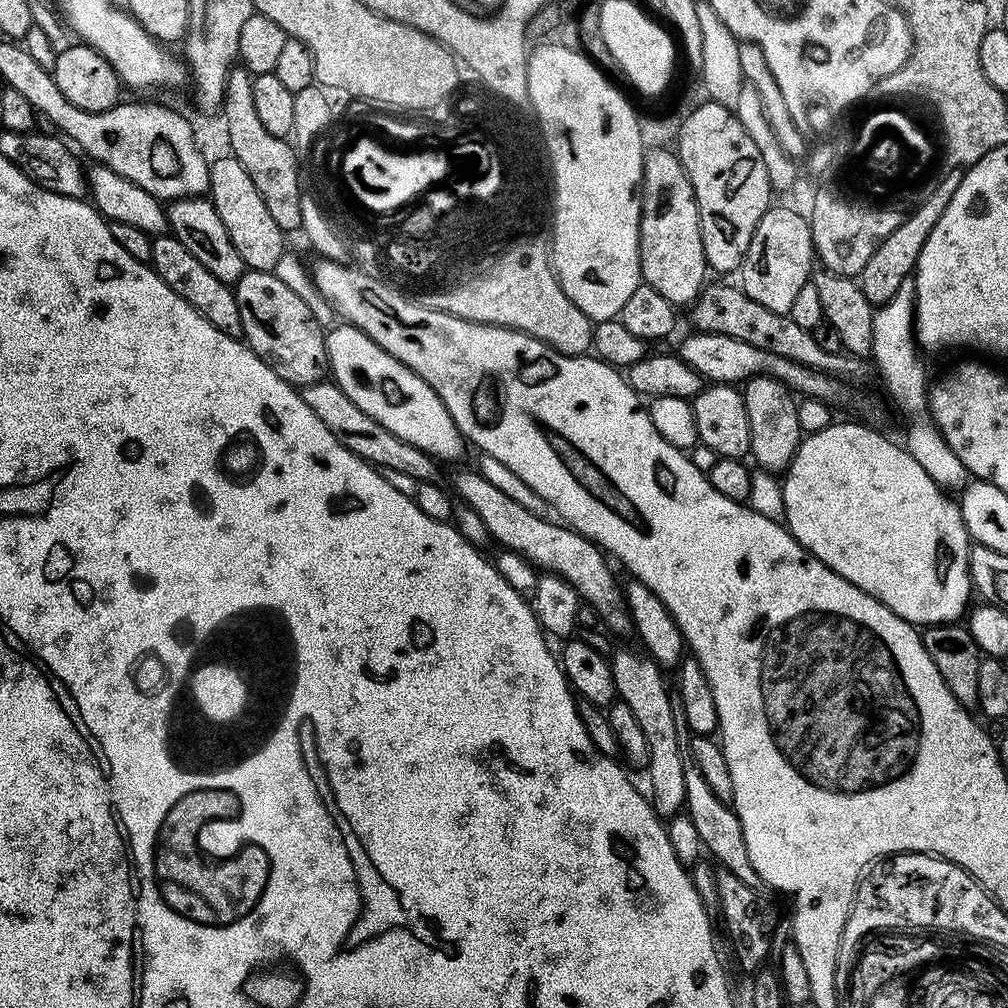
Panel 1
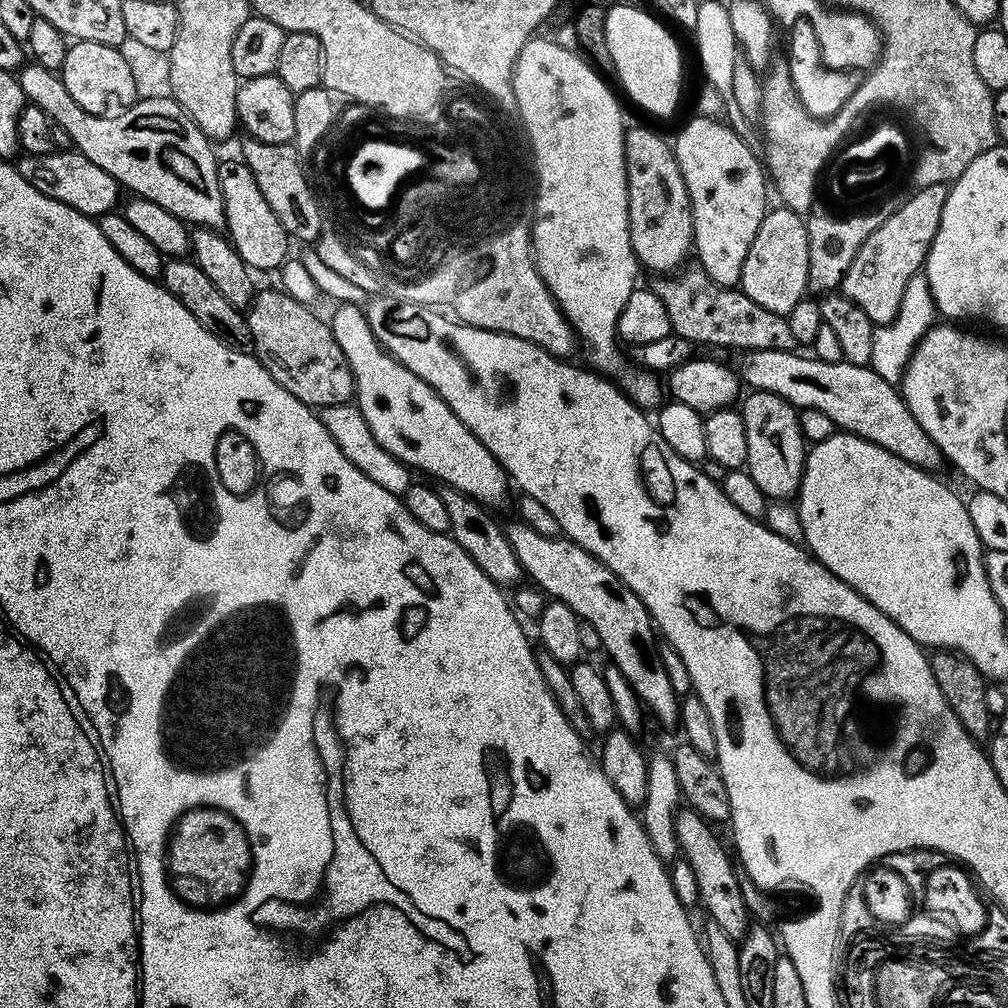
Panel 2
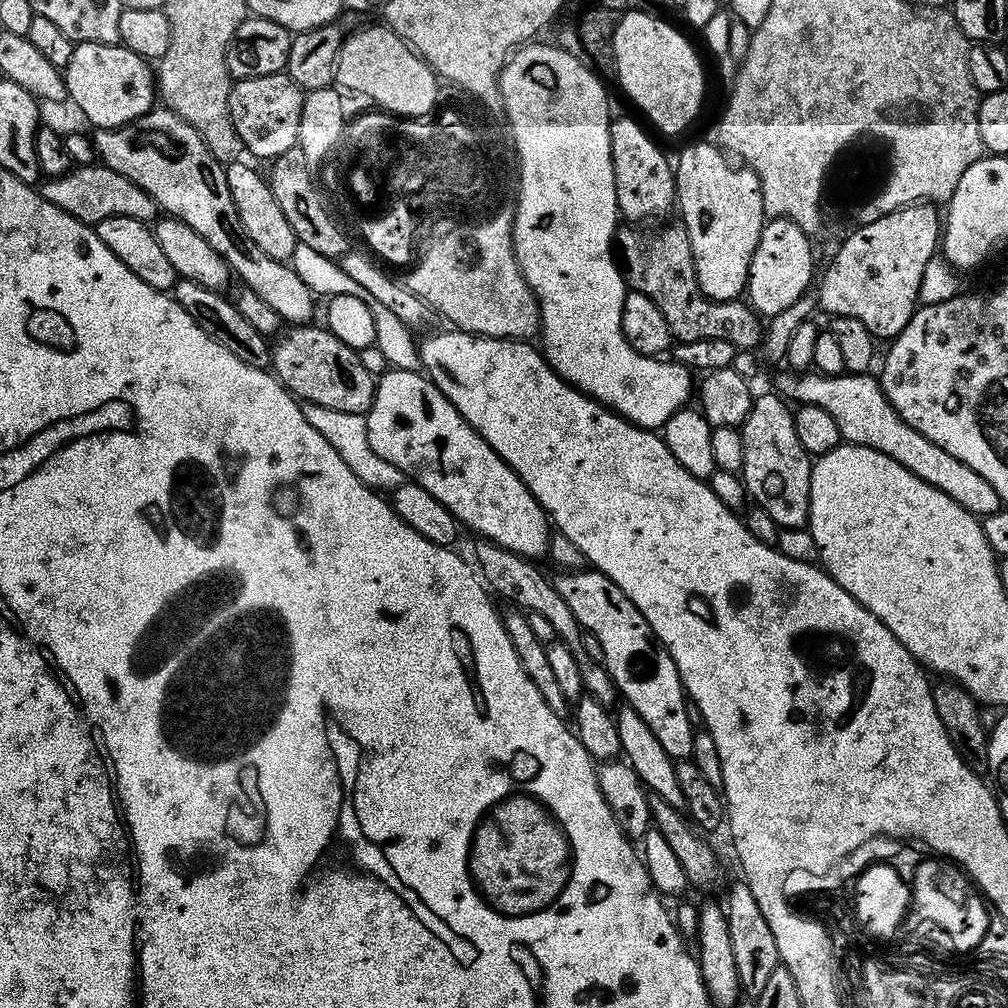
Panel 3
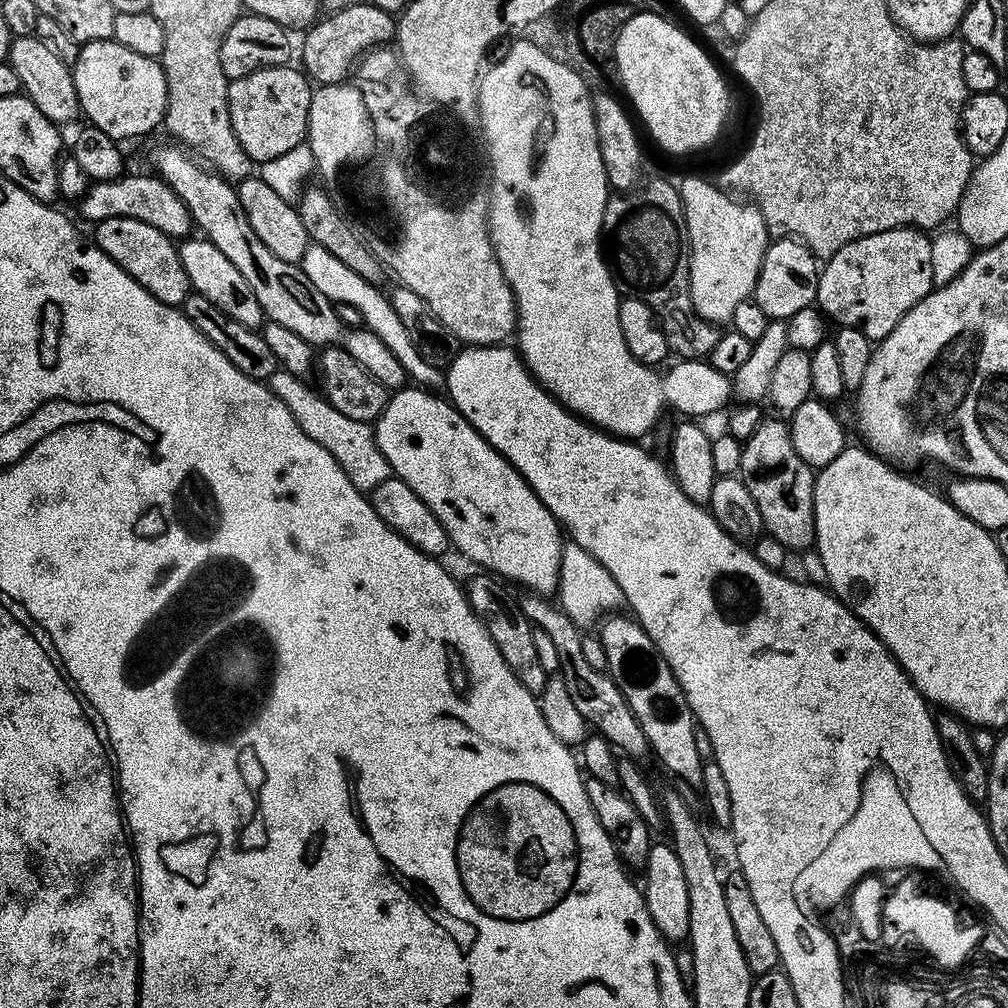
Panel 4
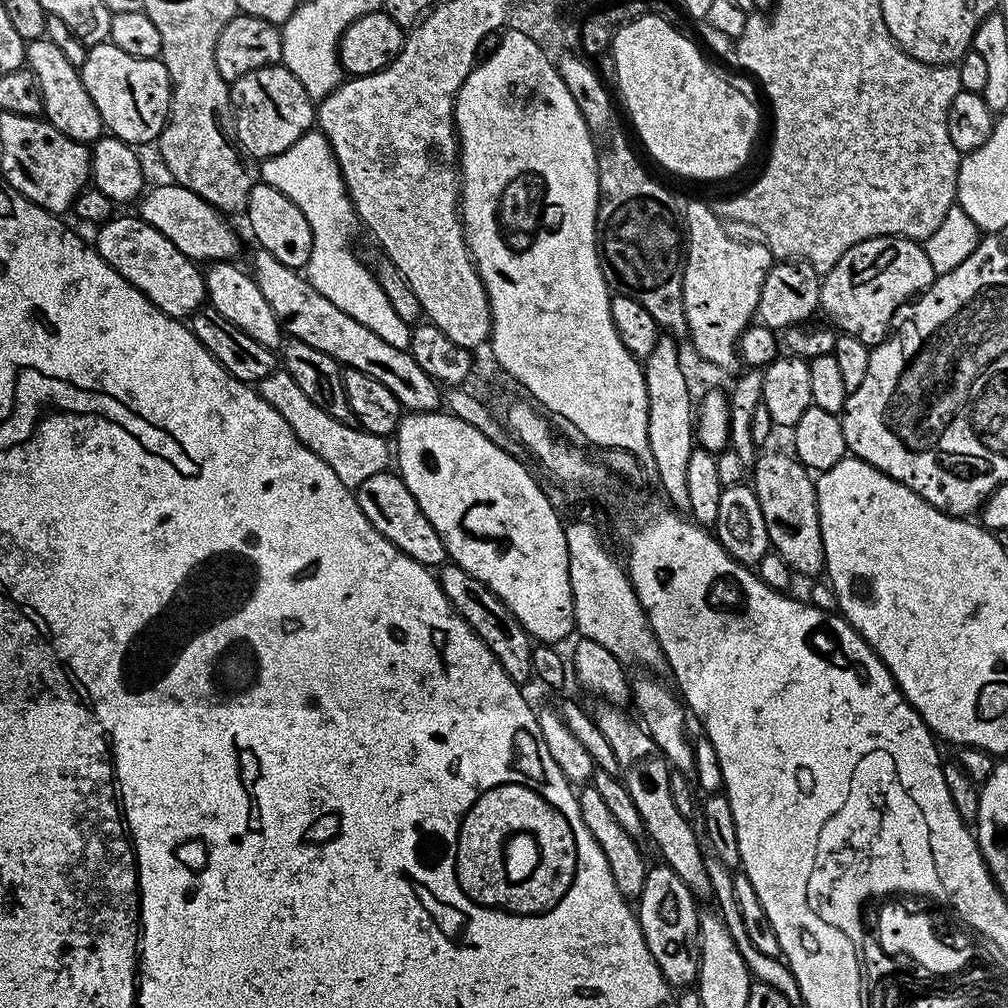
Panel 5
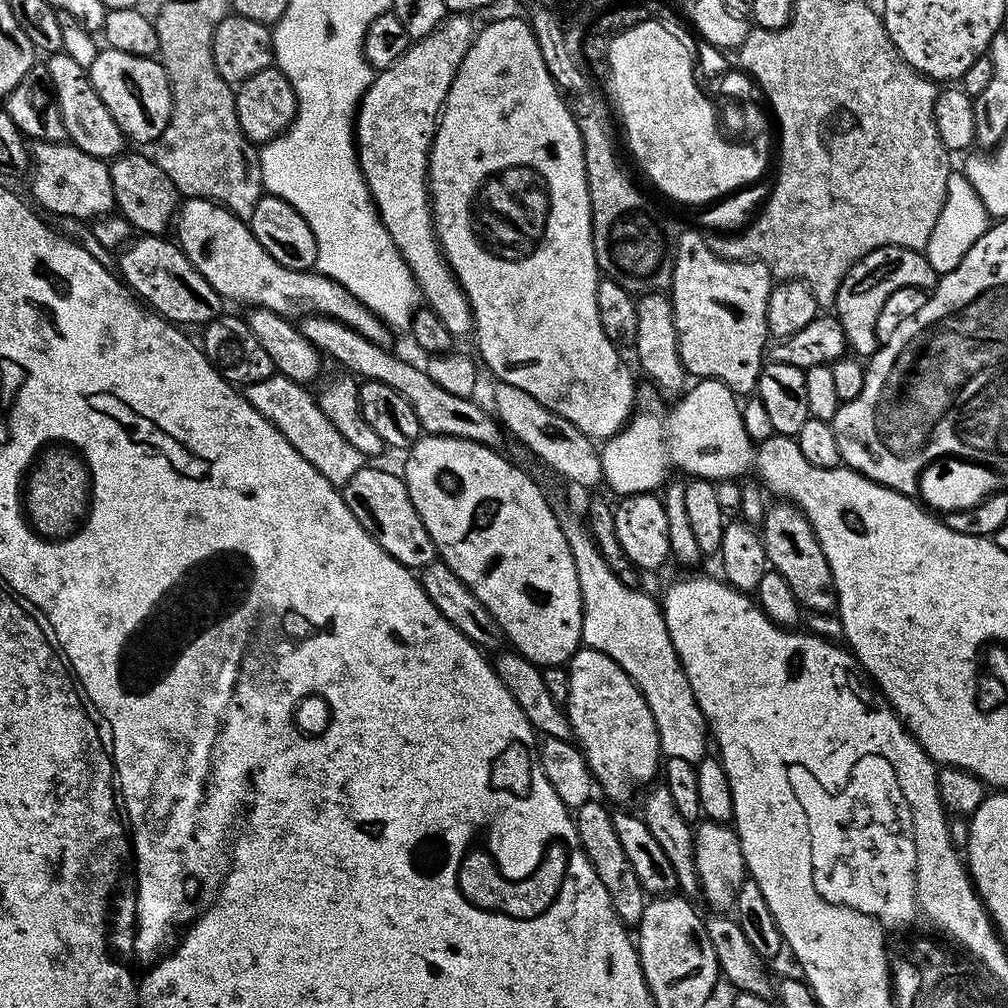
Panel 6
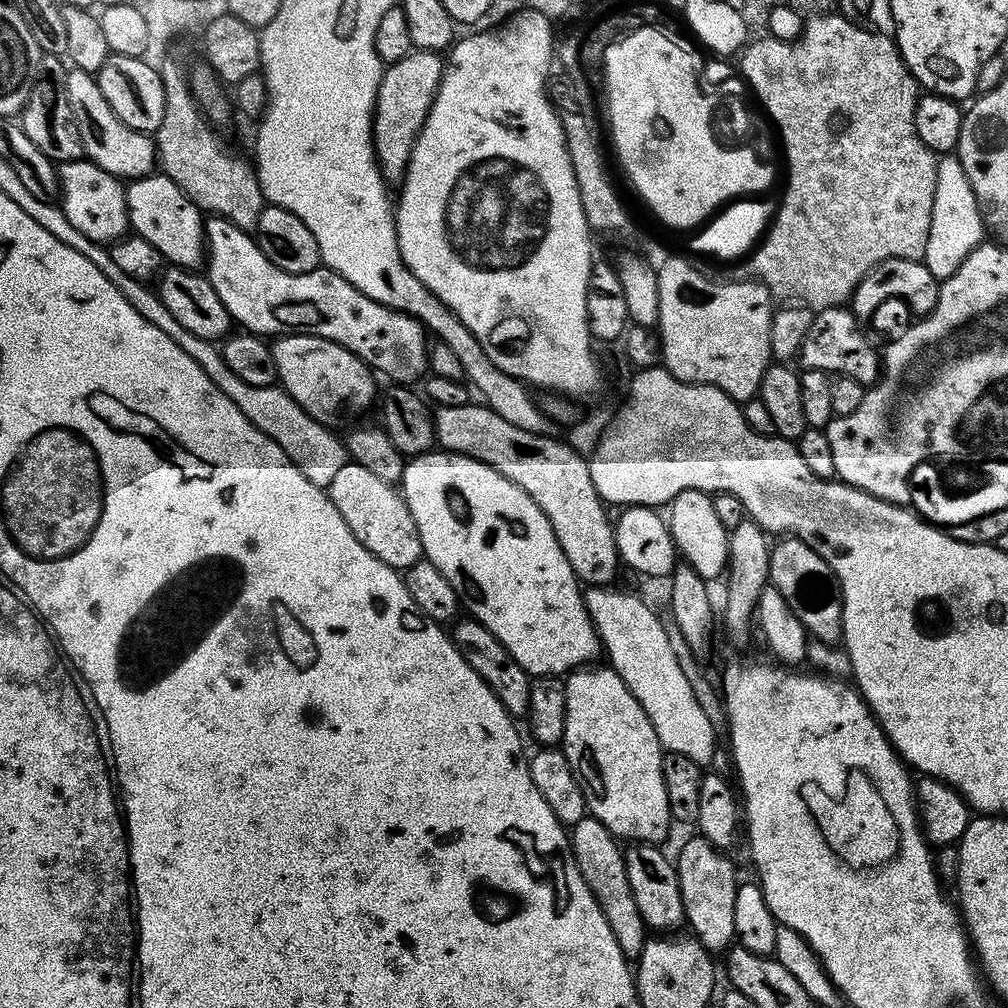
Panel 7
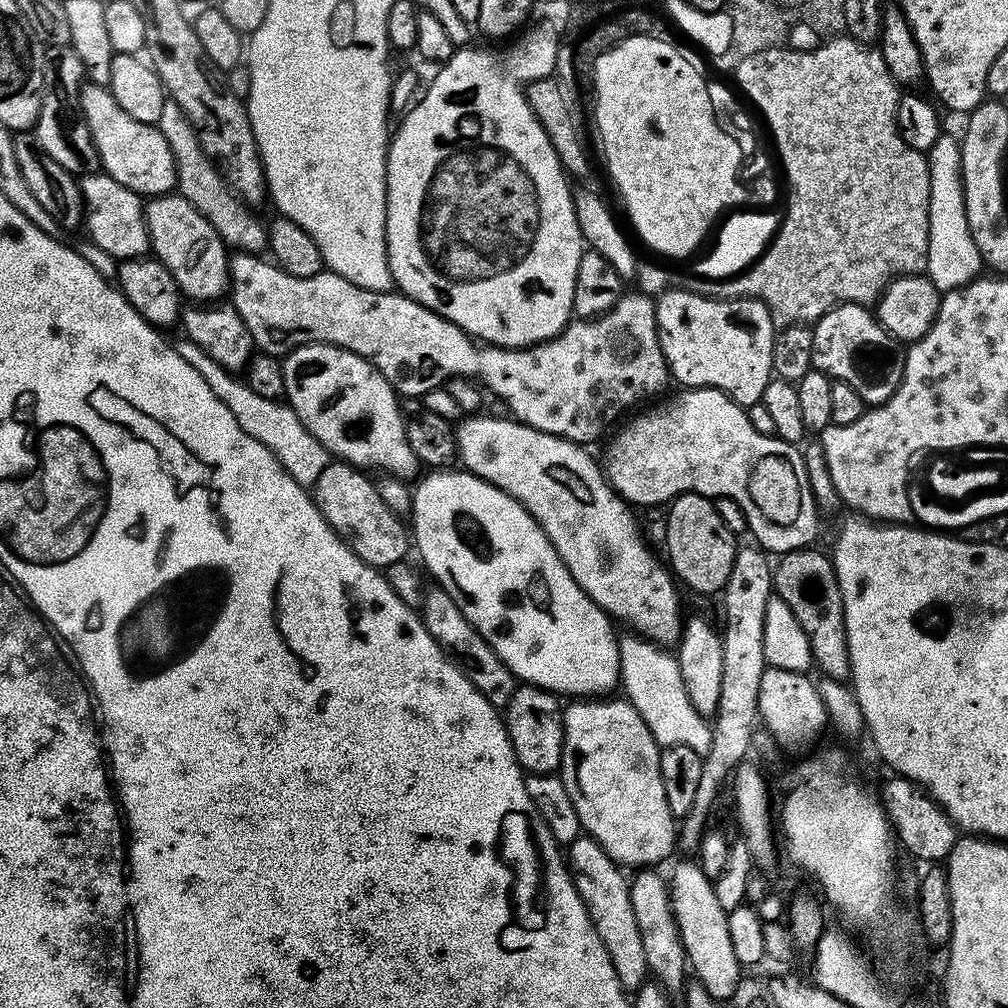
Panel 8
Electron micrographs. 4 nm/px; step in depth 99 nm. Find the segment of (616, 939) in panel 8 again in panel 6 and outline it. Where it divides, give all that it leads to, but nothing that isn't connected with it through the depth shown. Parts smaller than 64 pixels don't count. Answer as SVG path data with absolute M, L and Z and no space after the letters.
M593 798L580 808L575 809L574 819L578 838L598 874L602 886L606 886L606 894L610 894L610 902L625 926L639 925L644 908L649 897L644 891L642 882L638 882L638 874L634 874L634 866L630 866L630 858L626 858L626 850L622 850L622 842L618 842L618 833L614 830L612 812L607 803L599 804L599 799Z

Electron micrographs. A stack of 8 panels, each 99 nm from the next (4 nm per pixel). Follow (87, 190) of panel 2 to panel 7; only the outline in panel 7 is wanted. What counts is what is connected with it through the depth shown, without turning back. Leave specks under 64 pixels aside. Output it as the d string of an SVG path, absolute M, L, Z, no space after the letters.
M212 216L205 223L204 243L208 280L214 286L218 298L222 298L222 306L226 306L233 321L241 329L255 332L261 338L294 335L326 338L359 356L379 375L381 372L392 379L389 381L399 382L404 386L411 385L413 383L411 380L419 381L428 372L430 340L424 325L413 316L407 316L404 312L397 312L394 308L374 302L369 296L362 294L362 290L346 282L346 278L342 278L332 269L321 266L310 274L290 274L286 270L278 270L278 266L274 266L274 262L270 262L270 258L262 254L255 239L245 229L234 226L221 216Z

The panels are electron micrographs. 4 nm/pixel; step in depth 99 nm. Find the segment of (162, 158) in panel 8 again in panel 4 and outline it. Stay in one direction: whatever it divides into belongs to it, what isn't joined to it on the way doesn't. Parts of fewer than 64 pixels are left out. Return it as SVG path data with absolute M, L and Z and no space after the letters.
M18 36L8 45L7 63L18 74L23 95L28 96L42 114L57 126L65 126L81 115L78 90L74 86L72 68L58 54L53 54L37 36Z

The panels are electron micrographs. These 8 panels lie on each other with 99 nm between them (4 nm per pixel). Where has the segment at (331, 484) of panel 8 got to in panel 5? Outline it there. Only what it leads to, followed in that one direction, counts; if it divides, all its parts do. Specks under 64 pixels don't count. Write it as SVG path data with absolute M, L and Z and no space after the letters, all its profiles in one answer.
M385 470L374 474L374 478L366 478L366 482L362 482L354 491L358 506L362 506L362 514L366 514L370 526L398 546L398 550L414 558L414 562L439 566L448 560L448 551L442 538L438 538L438 530L434 530L430 518L422 514L418 502L414 502L414 494L406 490L406 482L395 471Z

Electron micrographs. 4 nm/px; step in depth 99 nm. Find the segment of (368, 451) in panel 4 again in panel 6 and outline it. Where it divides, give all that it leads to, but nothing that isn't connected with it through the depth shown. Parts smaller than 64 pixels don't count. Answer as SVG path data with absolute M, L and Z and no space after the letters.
M277 374L262 378L262 382L245 384L242 391L246 402L250 402L250 406L254 406L254 410L258 410L262 418L266 418L266 422L273 424L284 435L286 442L290 442L290 446L294 446L294 450L298 450L298 454L302 454L302 458L306 458L306 462L310 462L310 466L314 466L314 470L318 470L318 474L322 474L322 478L326 478L326 482L330 482L335 488L343 489L344 484L350 482L354 474L358 474L358 470L366 467L366 457L356 447L350 446L350 442L346 442L342 434L338 434L338 429L332 425L330 418L326 418L326 414L322 414L315 395L305 385Z

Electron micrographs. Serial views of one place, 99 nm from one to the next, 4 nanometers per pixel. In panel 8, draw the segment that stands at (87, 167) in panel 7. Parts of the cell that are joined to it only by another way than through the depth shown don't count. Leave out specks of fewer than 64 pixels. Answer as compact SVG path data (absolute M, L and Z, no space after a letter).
M103 170L92 172L89 176L79 177L80 194L84 203L84 222L82 225L87 239L102 246L119 262L135 256L149 255L148 227L144 217L145 201L134 190L114 182Z

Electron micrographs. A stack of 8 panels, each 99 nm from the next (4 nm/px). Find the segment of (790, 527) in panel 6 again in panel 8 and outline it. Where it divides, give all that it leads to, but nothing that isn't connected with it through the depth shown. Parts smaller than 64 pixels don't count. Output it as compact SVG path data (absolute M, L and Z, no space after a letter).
M801 546L794 552L785 552L775 561L772 574L775 595L790 606L798 626L806 630L813 665L821 668L823 675L832 680L847 681L852 675L848 635L844 621L842 590L831 559L812 548Z

